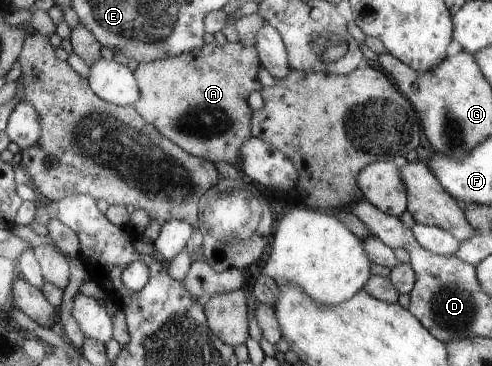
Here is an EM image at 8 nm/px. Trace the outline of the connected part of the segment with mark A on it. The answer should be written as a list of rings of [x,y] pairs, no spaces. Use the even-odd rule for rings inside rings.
[[[239,42],[222,46],[212,43],[192,53],[151,62],[139,61],[135,76],[141,95],[132,106],[159,135],[186,153],[214,165],[225,161],[237,167],[243,146],[250,141],[253,130],[251,115],[254,114],[245,99],[253,91],[261,92],[257,79],[259,67],[258,49]]]

